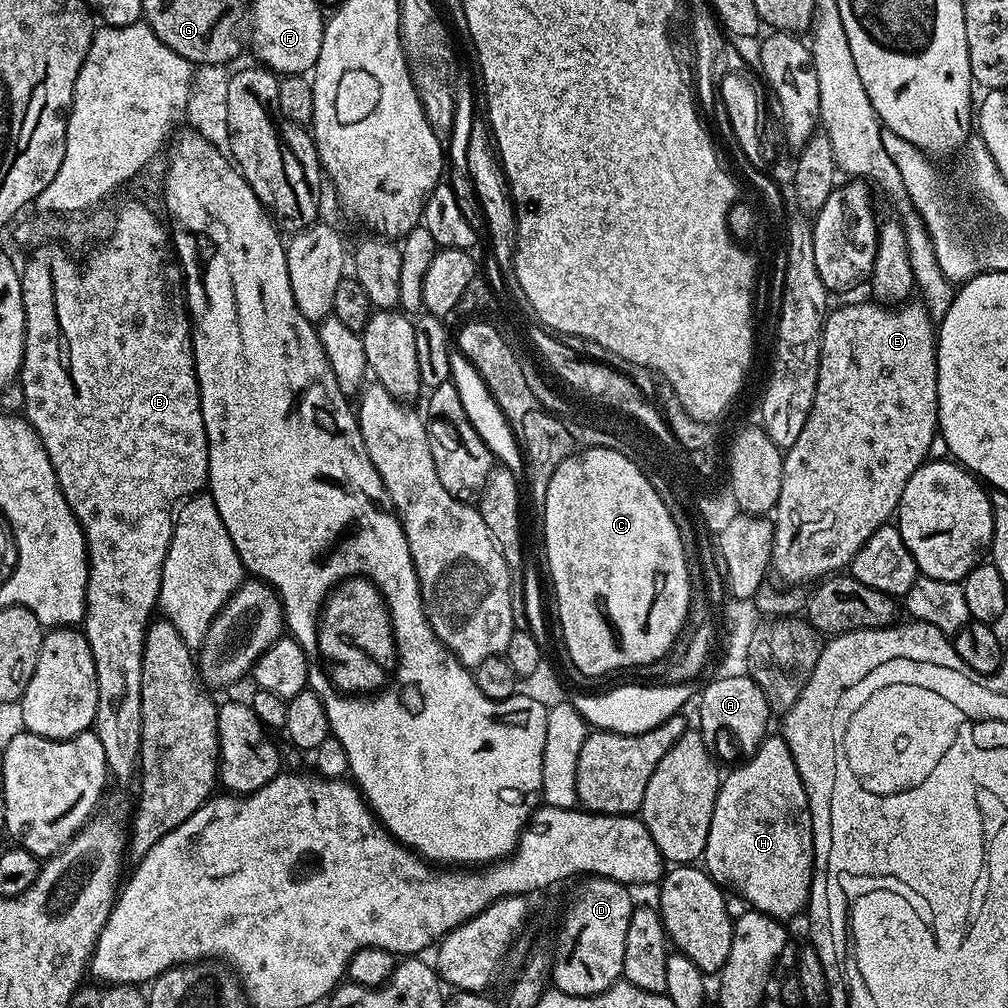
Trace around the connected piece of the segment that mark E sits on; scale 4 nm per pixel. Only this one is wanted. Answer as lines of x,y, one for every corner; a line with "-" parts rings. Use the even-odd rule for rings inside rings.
869,302
870,304
844,304
841,308
834,307
827,313
824,318
823,332
821,334
821,354
818,362
818,378
817,389
814,392
814,402
810,407
809,417
806,418
802,432
798,435
798,440
784,452
784,465
782,466
782,490
778,494
778,502
774,509
773,523
773,550
771,562
771,575
776,575
775,579
784,586
808,586
813,582
819,581
821,578
827,577
829,574
839,573
841,570
847,569
851,565
854,554
858,554
858,550
862,550
862,546
870,538
870,534
874,534
874,530
878,530
884,524
889,523
897,515
900,507
900,499
902,498
902,490
906,490
906,482
910,482
910,474
914,474
914,470
918,470
921,464
929,459
931,450
931,440
938,434
938,378
936,377
936,337
934,331
934,321
930,318
930,314
924,309
923,303
905,302
899,306
885,306
879,302

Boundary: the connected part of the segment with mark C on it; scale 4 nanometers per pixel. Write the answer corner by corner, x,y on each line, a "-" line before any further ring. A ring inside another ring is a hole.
585,447
579,454
565,458
562,466
554,470
550,478
550,486
546,486
546,498
542,501
544,508
544,552
548,555
548,572
550,588
558,602
558,614
562,622
562,634
566,642
566,650
573,659
574,666
582,673
593,678
604,676
607,672
616,672
619,668
632,668
655,664
665,658
677,640
685,631
692,608
692,577
688,574
688,559
684,553
684,543
680,537
678,526
674,526
674,518
667,512
662,498
655,493
654,486
647,481
646,474
628,457
614,449
604,447

